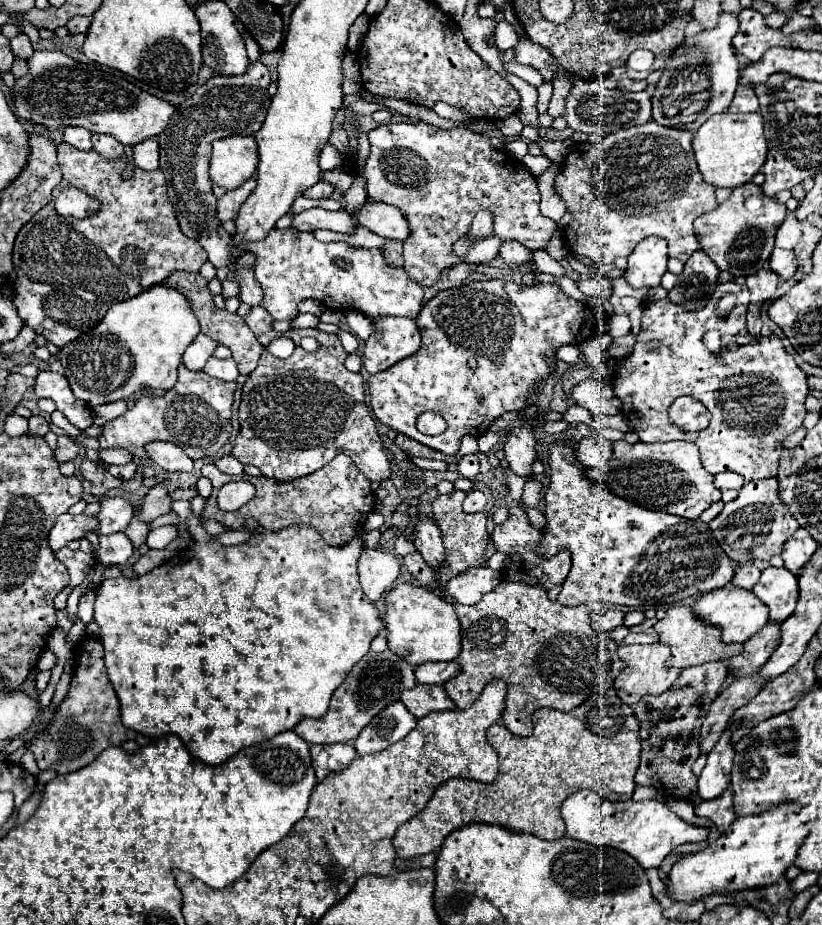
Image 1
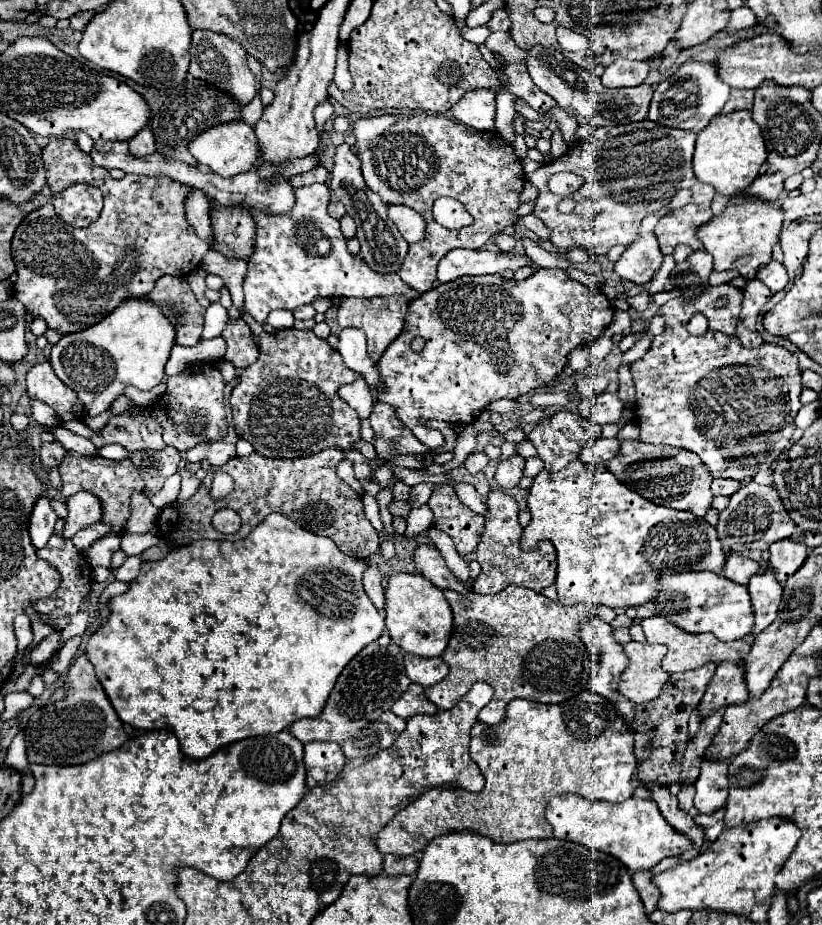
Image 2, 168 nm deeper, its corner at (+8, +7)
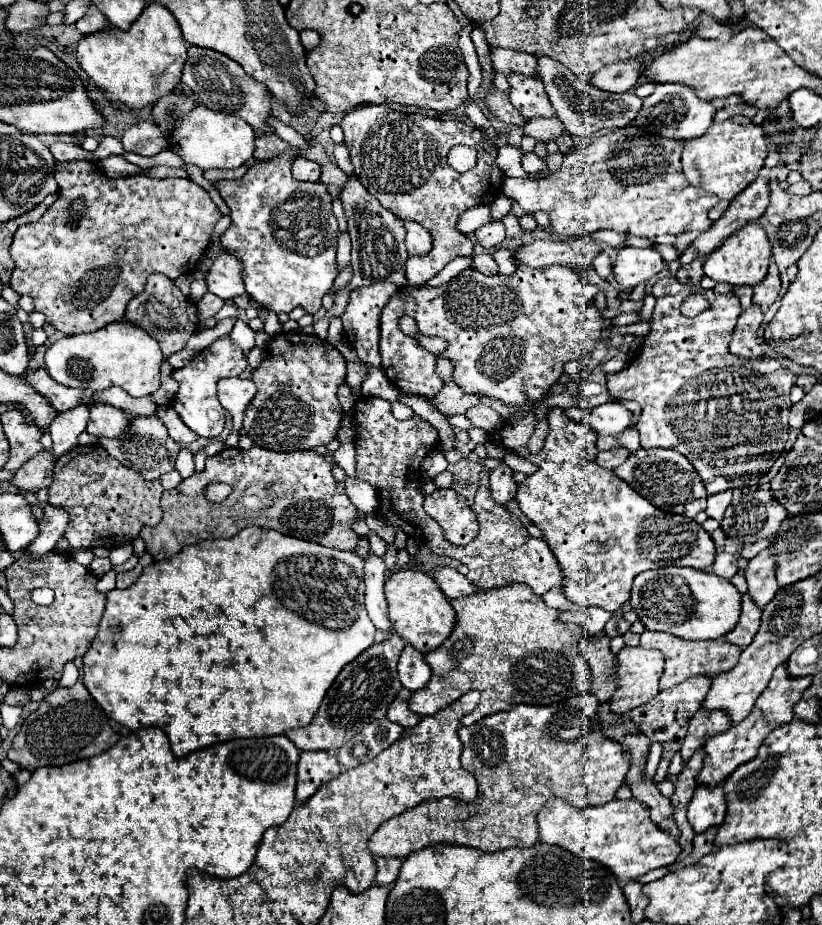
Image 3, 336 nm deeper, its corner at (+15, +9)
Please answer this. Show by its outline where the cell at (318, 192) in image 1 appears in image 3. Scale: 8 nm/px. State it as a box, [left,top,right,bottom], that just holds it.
[292,158,320,182]

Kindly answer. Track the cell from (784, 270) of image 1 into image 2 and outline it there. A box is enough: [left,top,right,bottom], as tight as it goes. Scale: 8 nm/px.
[759,262,789,294]

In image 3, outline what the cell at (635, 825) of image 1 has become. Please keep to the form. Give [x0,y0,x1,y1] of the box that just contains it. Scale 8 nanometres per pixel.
[538,798,682,882]

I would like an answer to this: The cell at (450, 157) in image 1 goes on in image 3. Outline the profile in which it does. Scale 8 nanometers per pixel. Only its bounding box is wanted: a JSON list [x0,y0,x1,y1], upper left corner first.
[340,104,504,286]

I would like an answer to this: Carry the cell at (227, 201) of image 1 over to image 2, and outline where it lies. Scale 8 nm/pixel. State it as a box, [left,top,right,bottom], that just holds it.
[211,206,255,258]

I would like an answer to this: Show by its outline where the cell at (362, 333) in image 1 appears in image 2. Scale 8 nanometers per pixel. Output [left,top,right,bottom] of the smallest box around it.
[337,328,381,392]

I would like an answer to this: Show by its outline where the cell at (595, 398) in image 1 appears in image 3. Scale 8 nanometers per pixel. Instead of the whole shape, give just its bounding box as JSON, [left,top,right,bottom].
[588,402,632,436]

